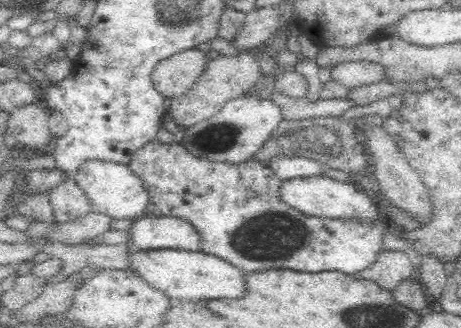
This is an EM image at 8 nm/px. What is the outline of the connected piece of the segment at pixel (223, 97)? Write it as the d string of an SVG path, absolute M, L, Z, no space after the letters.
M249 53L236 56L212 54L205 73L196 80L196 83L193 83L183 95L169 99L170 105L166 115L179 129L191 128L222 111L230 99L254 92L260 86L260 76L259 66Z

